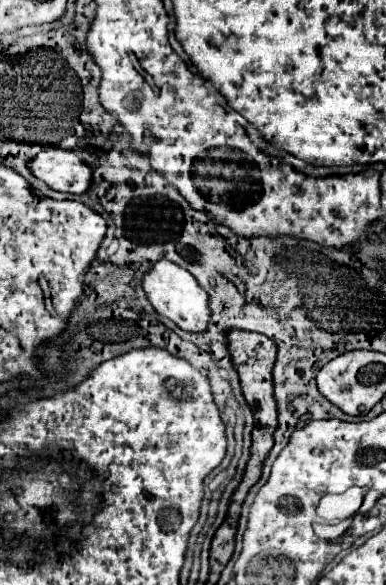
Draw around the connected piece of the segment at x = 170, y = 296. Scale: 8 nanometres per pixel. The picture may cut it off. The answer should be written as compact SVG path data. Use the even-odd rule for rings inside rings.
M158 261L152 271L148 271L148 275L144 277L144 291L152 303L152 307L172 319L182 331L190 331L190 333L200 333L208 329L210 323L210 307L208 307L208 293L198 287L198 281L194 279L192 273L188 273L186 269L174 265L172 261Z

